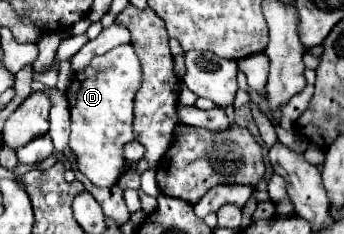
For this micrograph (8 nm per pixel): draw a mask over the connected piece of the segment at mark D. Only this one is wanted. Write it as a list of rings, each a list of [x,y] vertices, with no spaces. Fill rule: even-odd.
[[[121,44],[103,56],[95,56],[85,70],[75,72],[67,90],[71,110],[69,146],[77,156],[77,168],[93,186],[115,186],[125,170],[125,144],[137,140],[133,132],[133,100],[141,88],[141,66],[131,44]]]

